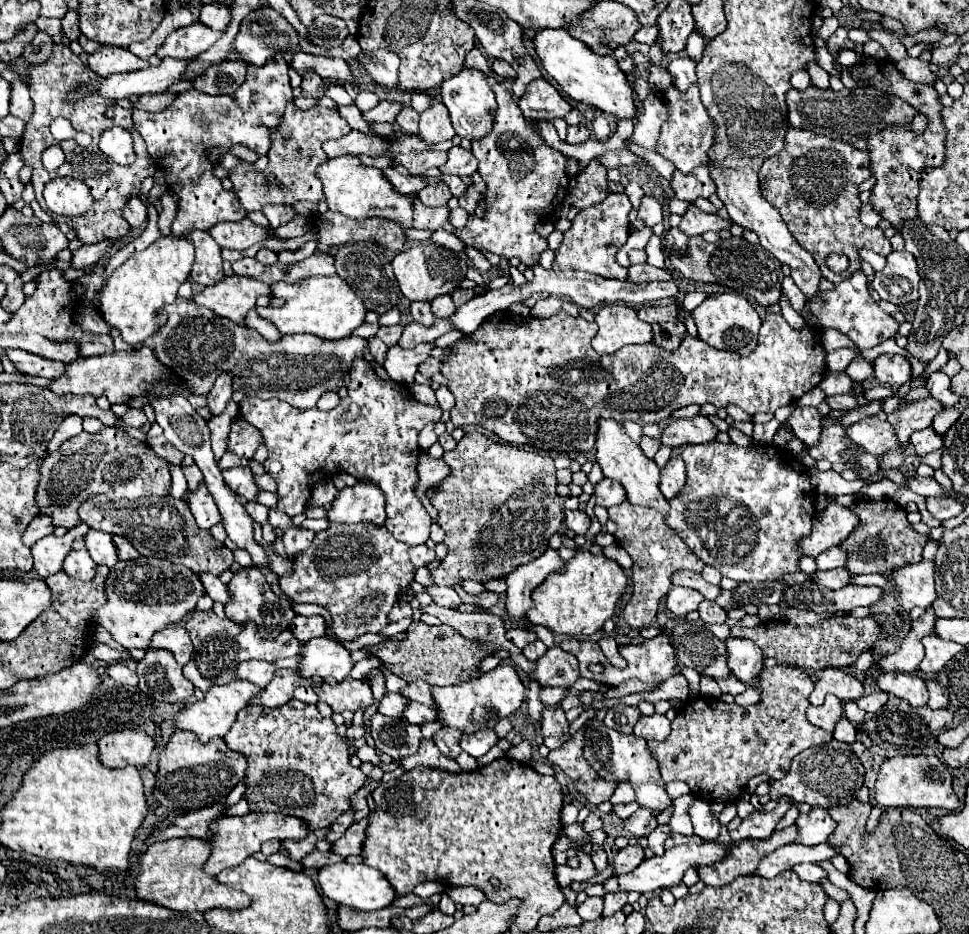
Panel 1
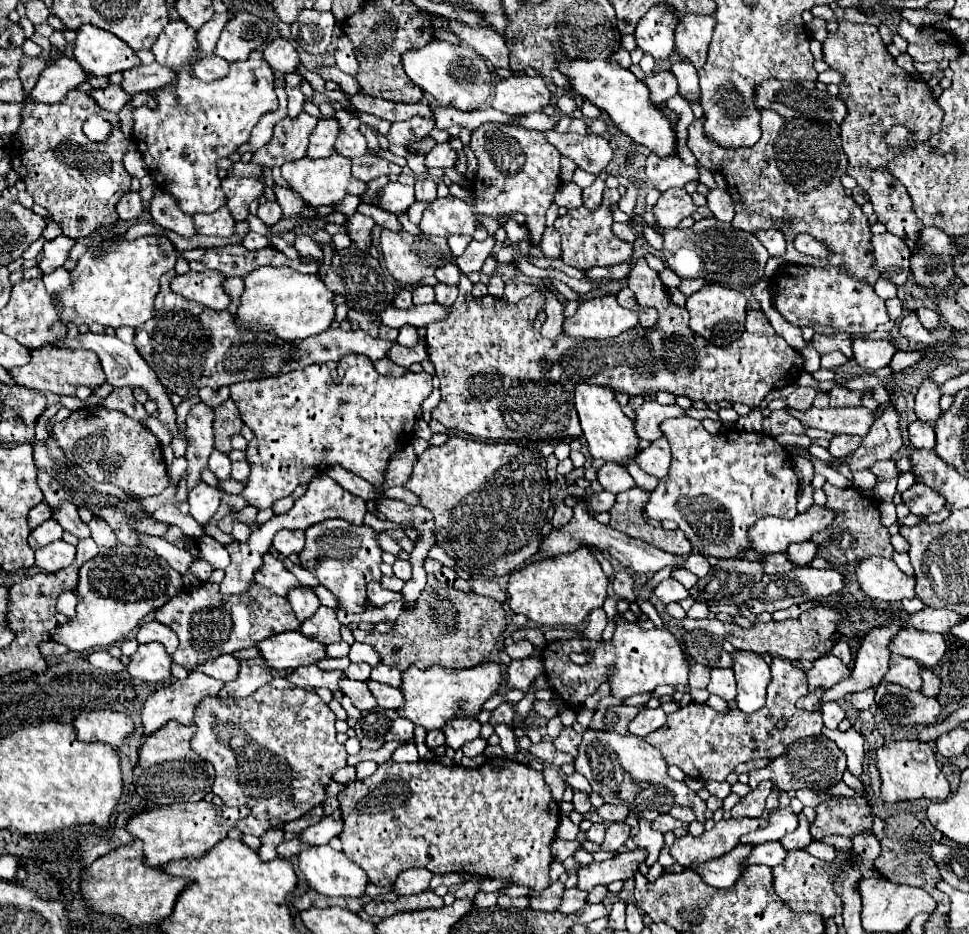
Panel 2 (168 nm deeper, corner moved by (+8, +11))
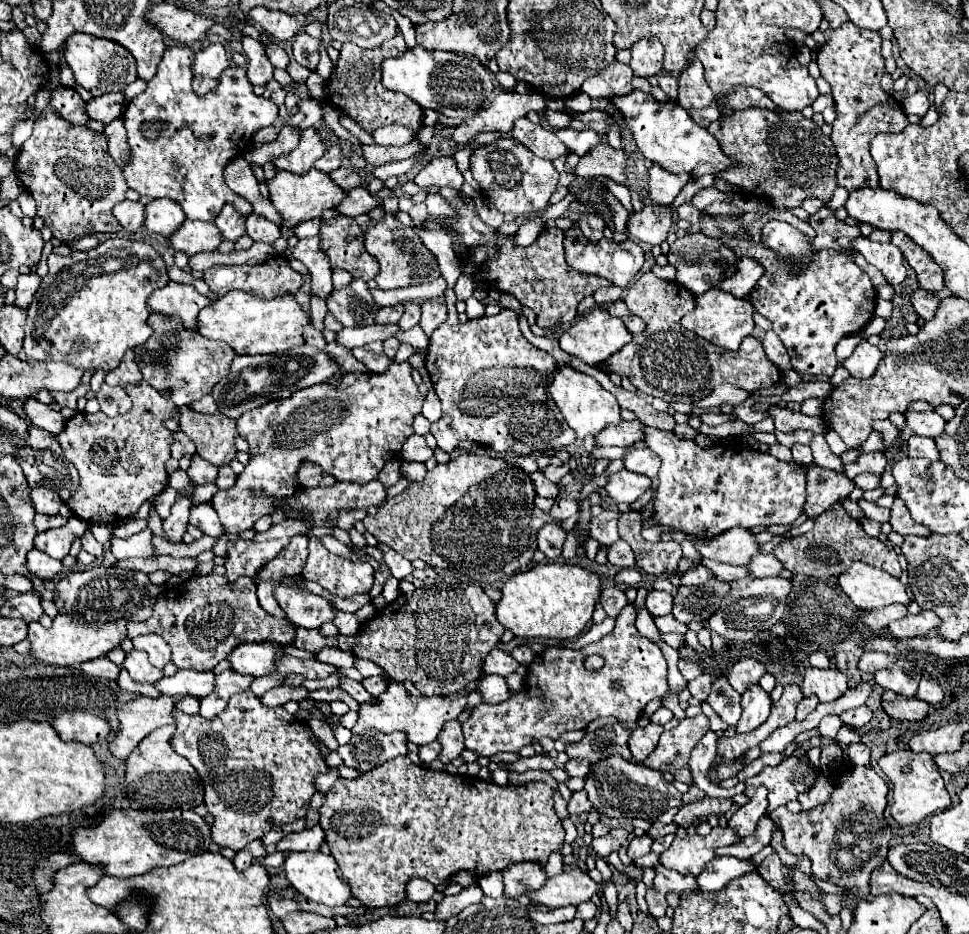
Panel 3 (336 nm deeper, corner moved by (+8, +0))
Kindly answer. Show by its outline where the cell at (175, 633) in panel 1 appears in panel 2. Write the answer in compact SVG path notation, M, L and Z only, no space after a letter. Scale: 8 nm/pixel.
M157 619L147 621L147 623L143 623L143 625L139 627L139 631L137 631L137 641L139 641L139 643L159 641L159 643L165 645L167 653L173 653L173 651L177 649L177 645L179 645L177 633L173 633L173 629L169 629L167 625L159 623Z

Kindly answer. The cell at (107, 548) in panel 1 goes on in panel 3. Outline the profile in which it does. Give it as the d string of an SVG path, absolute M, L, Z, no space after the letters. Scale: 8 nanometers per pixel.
M37 484L37 486L31 486L29 488L29 498L33 502L33 508L41 514L59 514L59 506L63 504L57 490L53 488L47 488L43 484Z

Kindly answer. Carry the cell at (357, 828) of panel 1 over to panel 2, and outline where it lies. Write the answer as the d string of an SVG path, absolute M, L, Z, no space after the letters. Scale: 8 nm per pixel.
M335 811L331 815L325 815L319 825L305 829L299 835L299 839L309 845L327 845L333 837L341 835L341 829L343 829L343 817L341 817L341 811Z

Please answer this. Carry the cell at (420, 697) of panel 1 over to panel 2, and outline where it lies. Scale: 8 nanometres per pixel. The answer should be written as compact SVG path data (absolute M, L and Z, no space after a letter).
M379 663L371 671L371 681L385 683L385 685L391 685L391 687L399 687L401 685L401 671L397 667L389 667L389 665Z

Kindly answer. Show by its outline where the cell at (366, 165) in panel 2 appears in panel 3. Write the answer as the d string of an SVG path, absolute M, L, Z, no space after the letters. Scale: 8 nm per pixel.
M341 166L341 168L333 170L329 176L331 176L333 182L335 182L337 186L341 186L343 190L347 190L347 188L355 188L355 186L361 184L359 174L357 174L353 168L349 168L349 166Z

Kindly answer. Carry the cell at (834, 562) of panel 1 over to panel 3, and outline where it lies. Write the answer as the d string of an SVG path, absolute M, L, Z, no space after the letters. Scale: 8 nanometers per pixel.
M755 554L749 564L745 566L753 578L765 578L765 576L777 576L783 568L781 562L773 554Z

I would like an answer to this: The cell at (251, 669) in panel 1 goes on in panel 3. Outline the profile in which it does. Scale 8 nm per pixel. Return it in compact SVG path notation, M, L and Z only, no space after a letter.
M177 670L173 676L163 676L155 682L155 688L167 696L193 696L205 698L213 690L215 676L211 672L195 672L195 670Z

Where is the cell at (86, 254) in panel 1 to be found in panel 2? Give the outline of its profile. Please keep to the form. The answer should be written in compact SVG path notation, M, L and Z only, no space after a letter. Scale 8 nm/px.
M61 235L61 237L53 239L53 241L47 241L45 247L43 247L45 257L43 257L43 261L37 263L41 267L41 271L43 271L43 275L55 271L57 267L61 267L67 261L69 251L73 249L73 245L75 245L75 241L71 237L65 237L65 235Z

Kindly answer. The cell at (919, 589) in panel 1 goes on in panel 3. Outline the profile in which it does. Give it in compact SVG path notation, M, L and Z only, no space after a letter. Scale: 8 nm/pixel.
M853 562L847 572L839 574L839 586L861 610L911 602L899 578L863 562Z

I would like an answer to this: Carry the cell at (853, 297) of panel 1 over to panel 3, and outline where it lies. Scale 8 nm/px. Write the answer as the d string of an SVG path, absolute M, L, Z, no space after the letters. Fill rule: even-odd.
M777 210L763 214L755 224L743 224L741 214L729 214L729 216L717 214L713 218L703 218L701 232L709 238L721 240L727 248L735 252L737 258L749 256L765 268L765 274L751 288L747 300L755 306L755 310L761 316L773 322L773 330L785 344L791 356L791 364L797 372L829 378L829 374L833 374L837 368L837 356L835 356L837 342L849 334L861 332L865 324L873 318L875 298L877 298L875 288L869 282L869 276L849 256L843 256L841 252L829 248L819 250L813 262L809 264L809 268L803 270L799 276L791 276L783 266L779 266L775 254L761 244L761 226L769 220L783 220L795 226L809 240L815 238L815 230L807 222L799 220L791 212L777 212ZM723 220L737 220L741 228L749 232L751 240L739 240L733 238L731 234L725 234L721 228Z

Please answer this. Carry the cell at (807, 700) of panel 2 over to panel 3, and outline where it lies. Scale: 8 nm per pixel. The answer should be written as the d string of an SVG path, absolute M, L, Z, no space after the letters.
M805 696L805 698L799 702L799 706L797 706L797 720L805 720L807 714L811 714L811 712L815 710L817 702L819 702L817 696Z

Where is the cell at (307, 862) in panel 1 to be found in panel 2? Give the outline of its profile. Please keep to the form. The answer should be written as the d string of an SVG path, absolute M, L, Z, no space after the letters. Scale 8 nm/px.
M299 839L285 840L277 847L279 857L288 859L301 851L302 843Z

